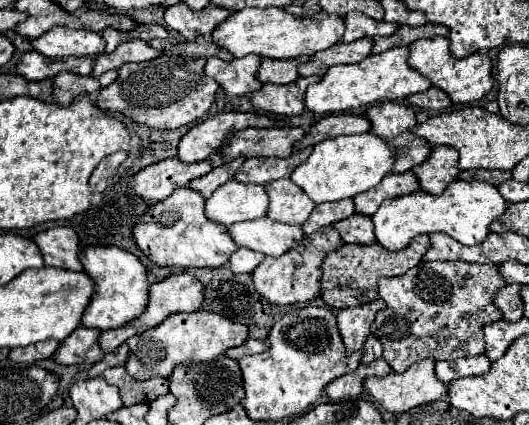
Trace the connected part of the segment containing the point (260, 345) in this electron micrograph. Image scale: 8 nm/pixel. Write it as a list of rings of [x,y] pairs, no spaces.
[[[249,338],[249,340],[247,340],[247,342],[243,342],[241,346],[237,346],[237,348],[229,348],[225,354],[227,354],[229,358],[239,360],[239,358],[249,356],[249,354],[265,352],[267,348],[269,348],[269,342],[267,342],[267,340],[253,340],[253,338]]]

